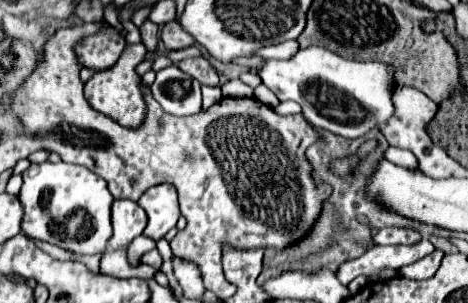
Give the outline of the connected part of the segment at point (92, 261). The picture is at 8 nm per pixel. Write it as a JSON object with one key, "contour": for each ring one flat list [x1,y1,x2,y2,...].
{"contour":[[69,252,71,256,73,256,73,260,77,260,77,262,83,262,93,274,101,274,101,268,99,268,99,264,101,264,101,258,103,258,103,254,93,254,93,256,83,256,83,254,75,254,75,252]]}

